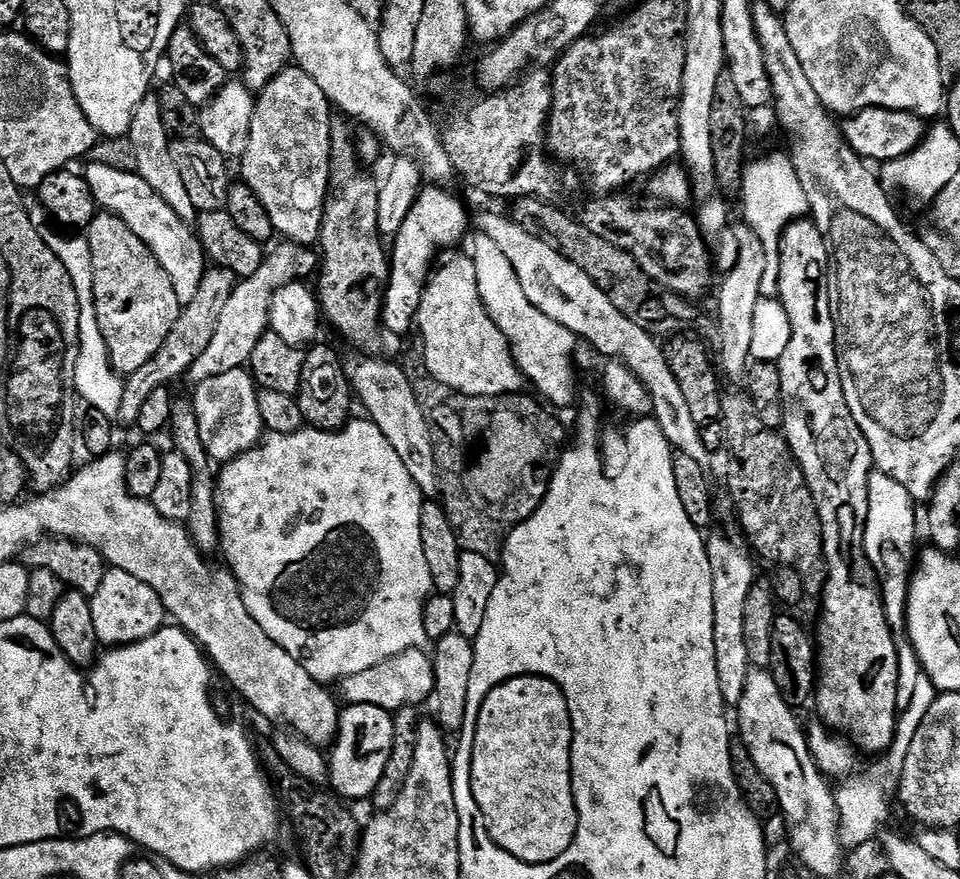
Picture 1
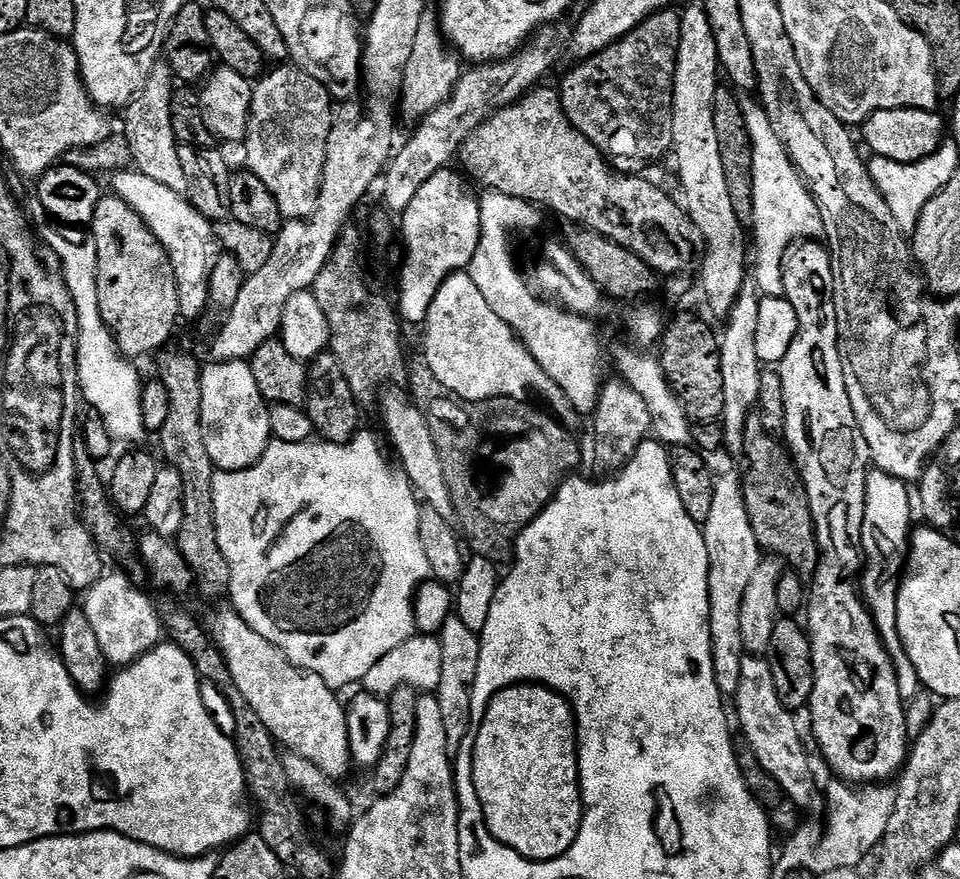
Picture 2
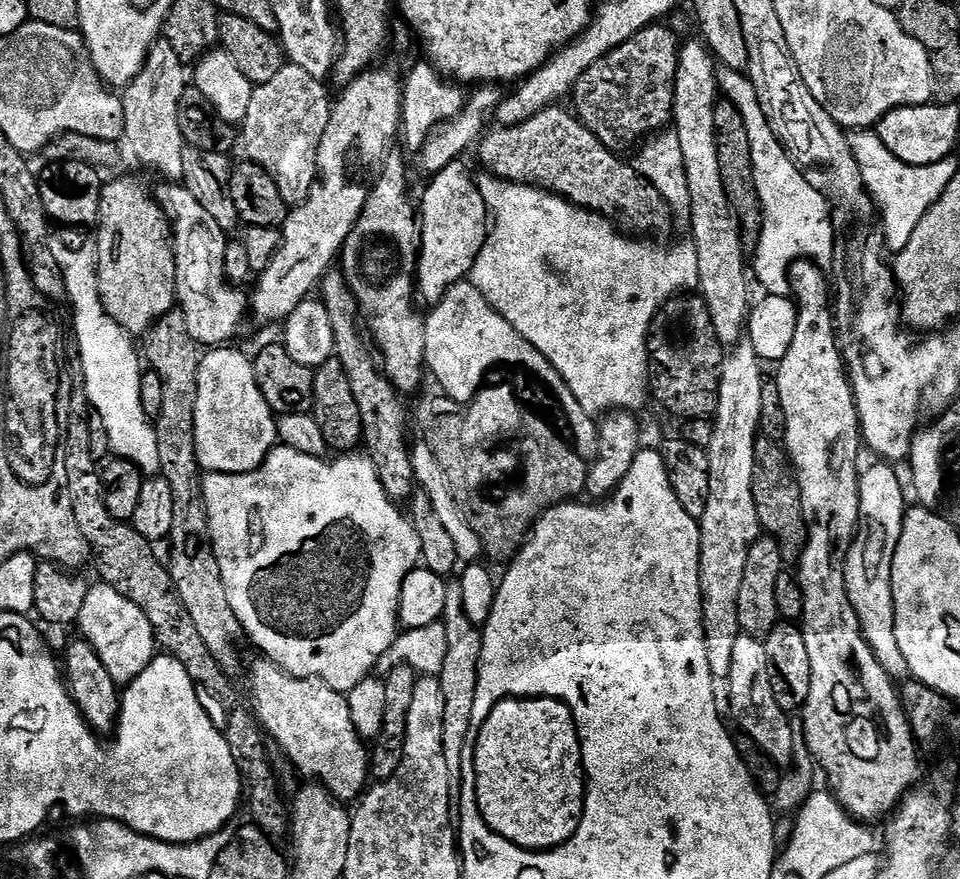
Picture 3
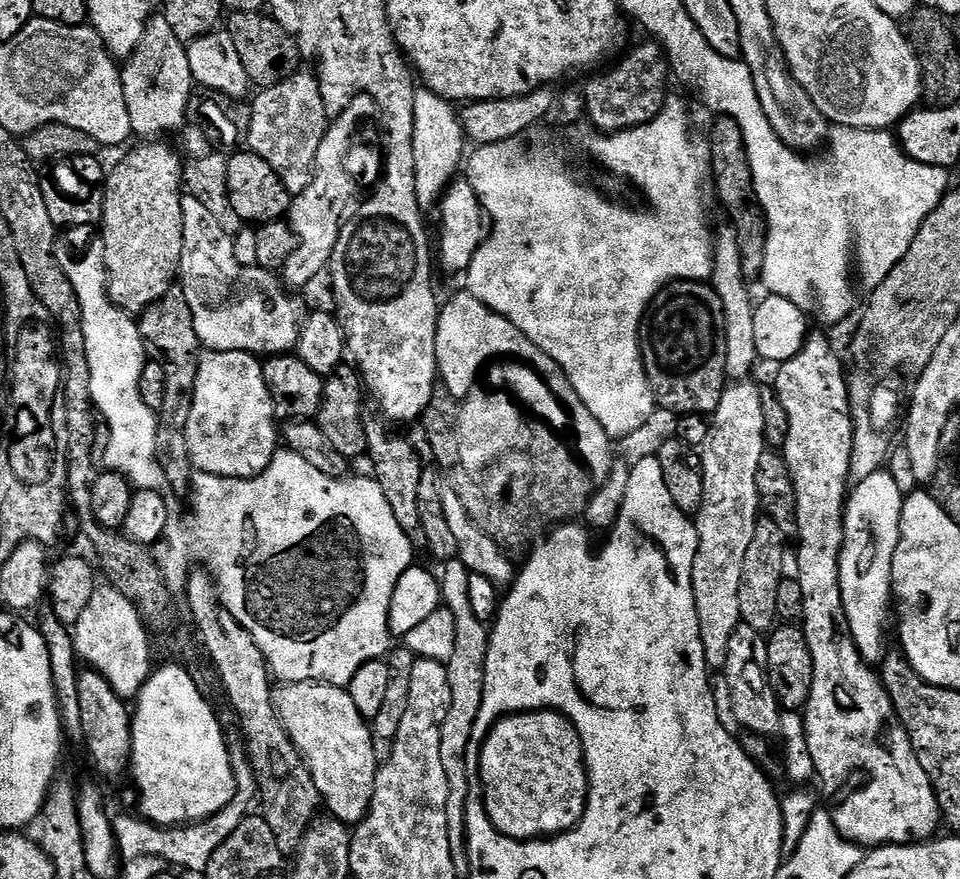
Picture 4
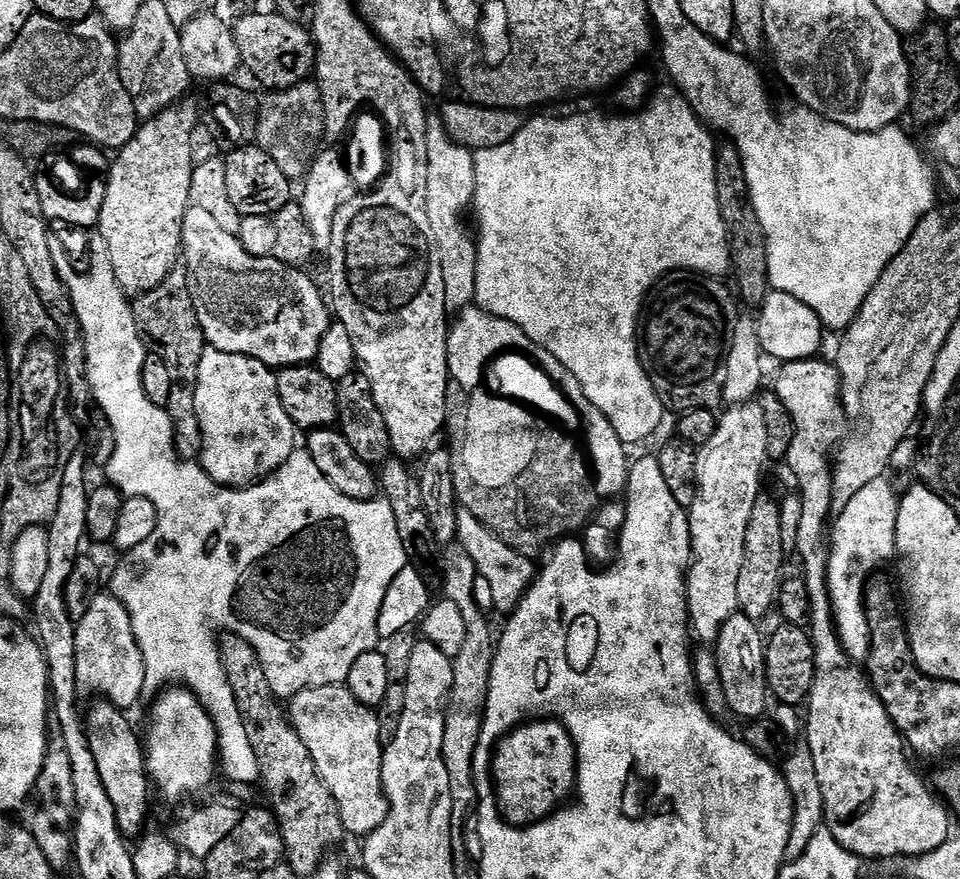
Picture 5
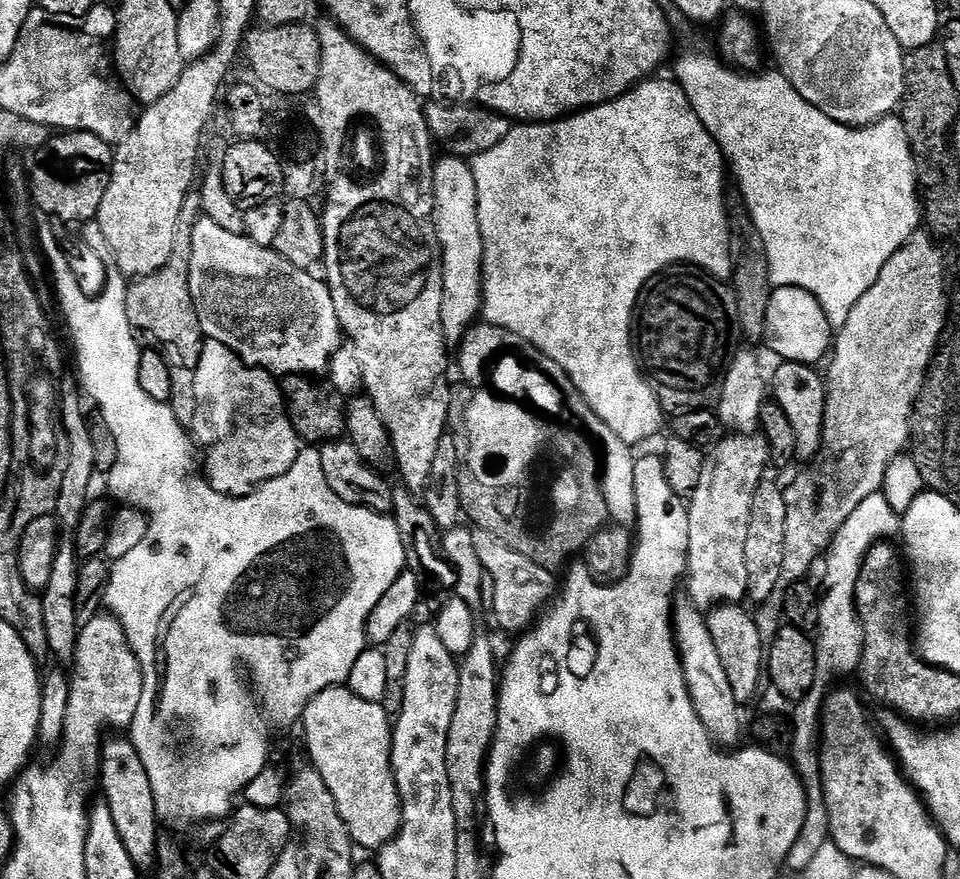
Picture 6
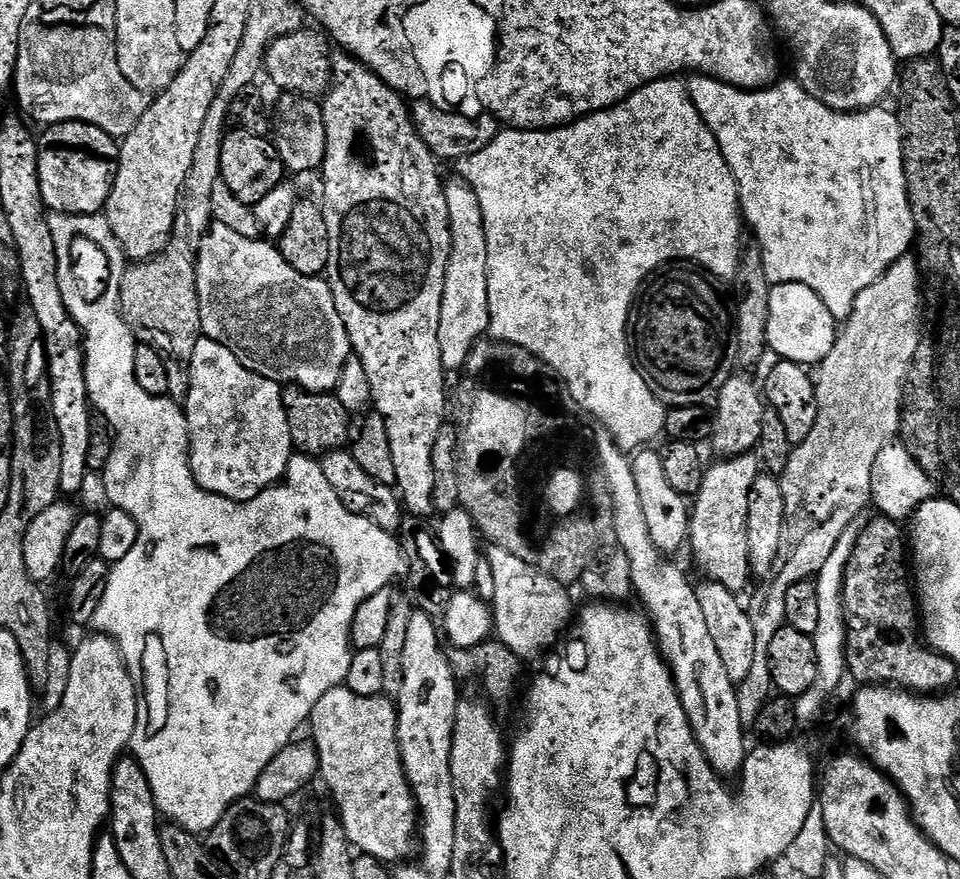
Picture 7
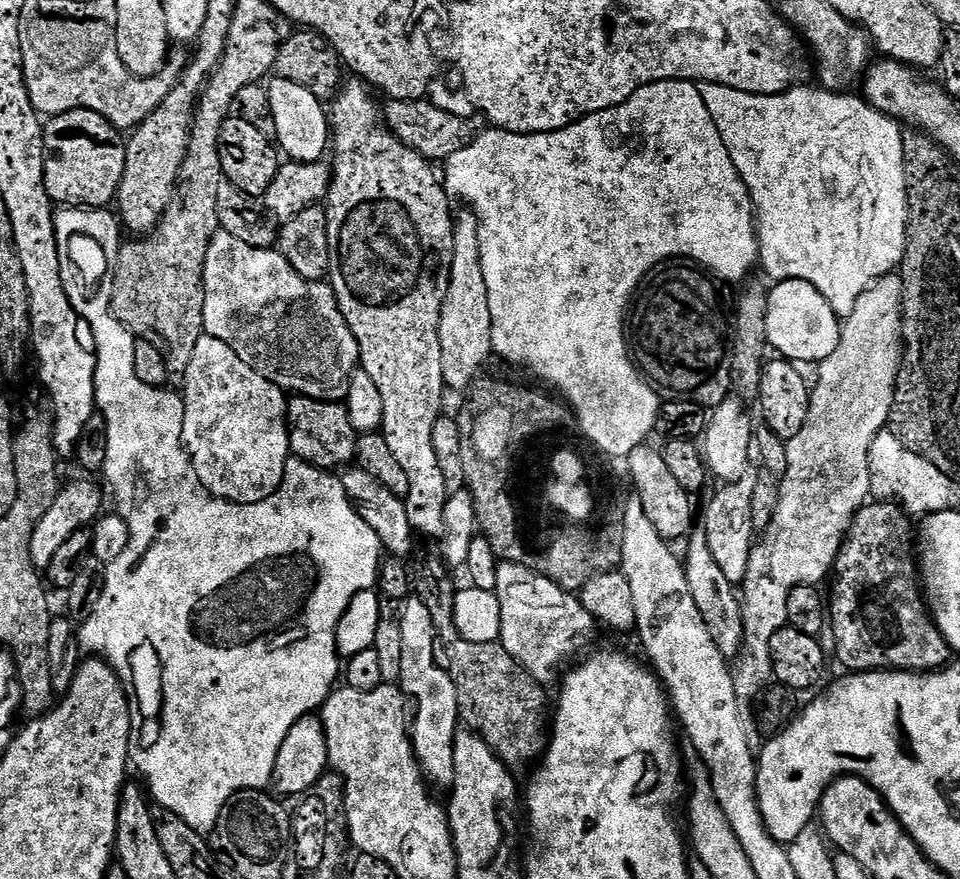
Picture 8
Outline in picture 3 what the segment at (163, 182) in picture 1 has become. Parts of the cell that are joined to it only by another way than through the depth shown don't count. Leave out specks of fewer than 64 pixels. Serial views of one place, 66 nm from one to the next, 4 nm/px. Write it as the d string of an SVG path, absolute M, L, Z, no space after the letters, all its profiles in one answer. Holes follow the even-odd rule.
M159 39L148 52L146 62L132 83L123 89L124 134L132 152L148 168L161 172L164 178L176 182L184 175L184 135L178 126L178 106L182 94L190 86L190 72L174 54L174 46L166 39Z

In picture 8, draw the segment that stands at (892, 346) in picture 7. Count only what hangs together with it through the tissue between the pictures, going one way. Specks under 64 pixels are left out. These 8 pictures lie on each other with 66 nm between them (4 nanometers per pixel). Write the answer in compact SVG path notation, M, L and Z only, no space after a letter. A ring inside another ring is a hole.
M889 274L878 278L873 282L871 288L866 289L862 294L862 298L858 298L858 306L854 306L854 314L850 314L850 318L842 321L840 330L840 341L834 350L834 354L830 354L830 358L819 361L818 369L820 373L816 376L816 384L811 385L810 395L808 398L808 413L806 414L806 422L802 426L802 430L798 430L798 434L787 437L786 443L786 474L779 477L778 483L780 486L780 497L778 498L778 506L774 510L774 518L768 523L767 528L761 536L764 536L755 541L752 545L752 553L750 554L750 562L746 570L746 578L742 585L742 618L744 619L744 647L742 649L742 659L739 661L742 671L748 674L761 674L762 677L769 679L772 676L772 663L770 662L770 638L774 638L774 634L778 634L778 630L785 627L788 623L786 618L786 598L790 598L790 590L794 590L794 586L802 586L803 584L814 584L817 586L823 585L829 579L830 573L835 569L836 559L840 553L840 548L844 545L844 535L848 533L848 527L851 526L852 520L856 517L856 511L869 503L871 492L870 482L870 462L868 461L868 452L878 434L885 431L889 427L892 418L892 404L896 400L896 379L900 373L900 364L904 361L904 339L902 338L902 310L900 309L900 299L902 298L903 282L900 281L899 275Z

